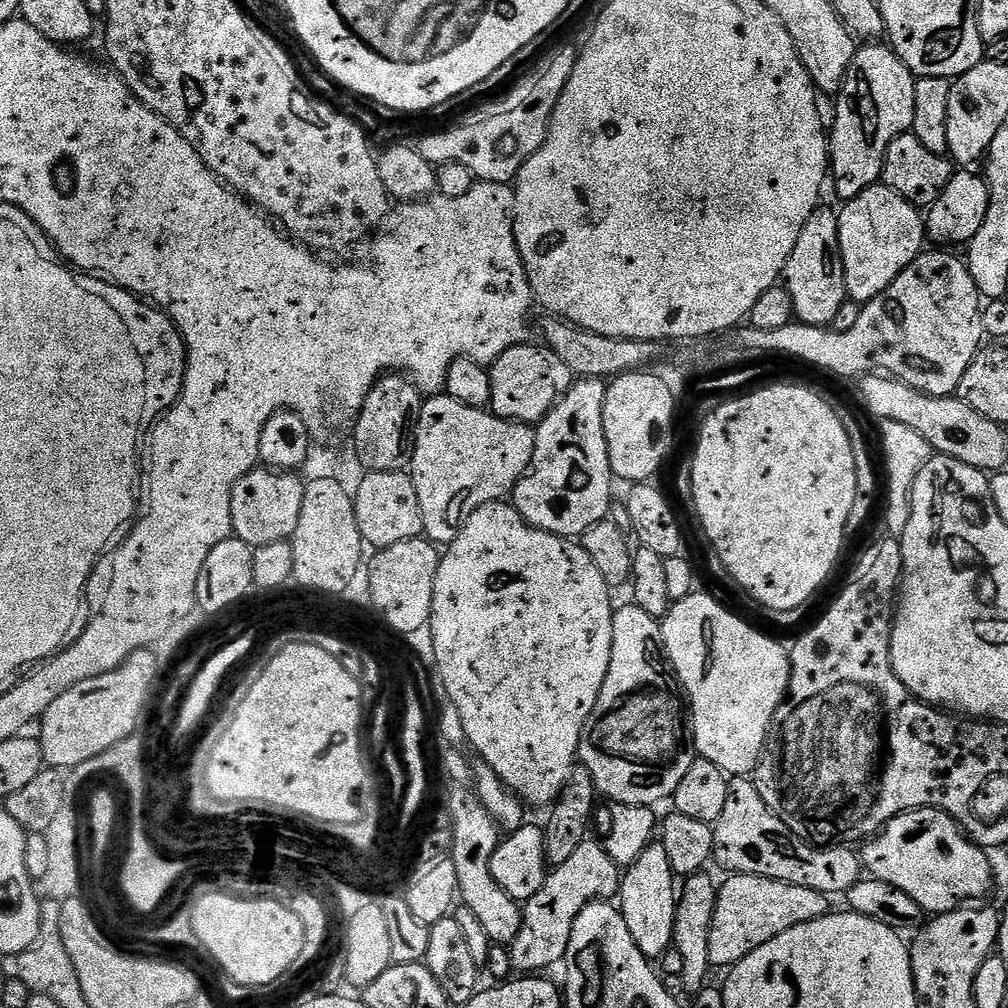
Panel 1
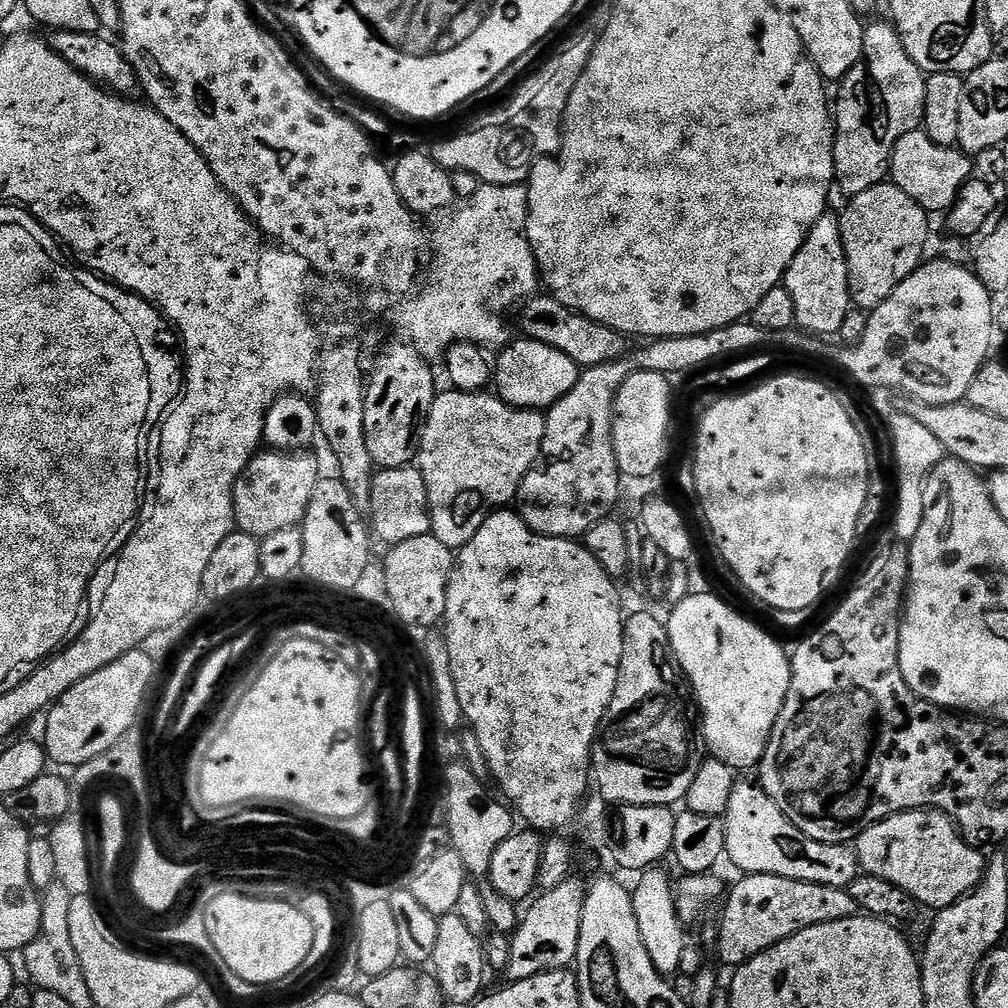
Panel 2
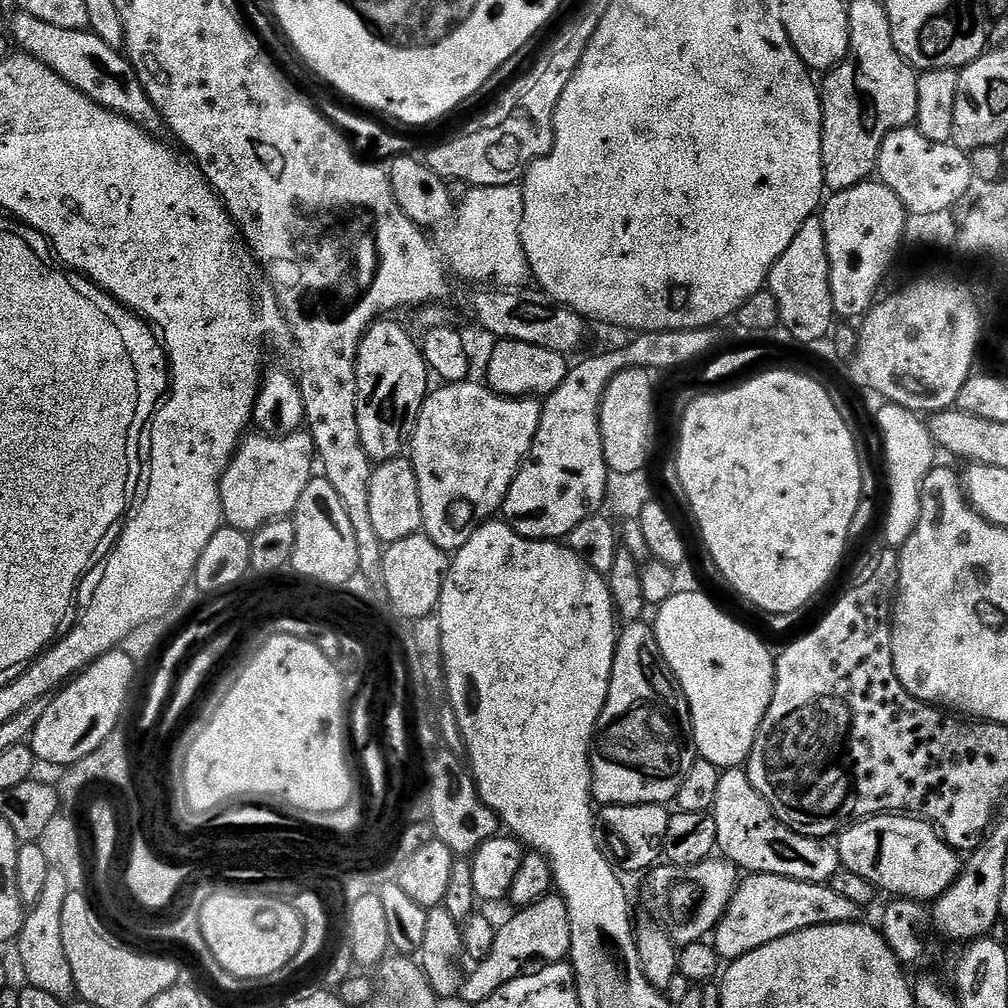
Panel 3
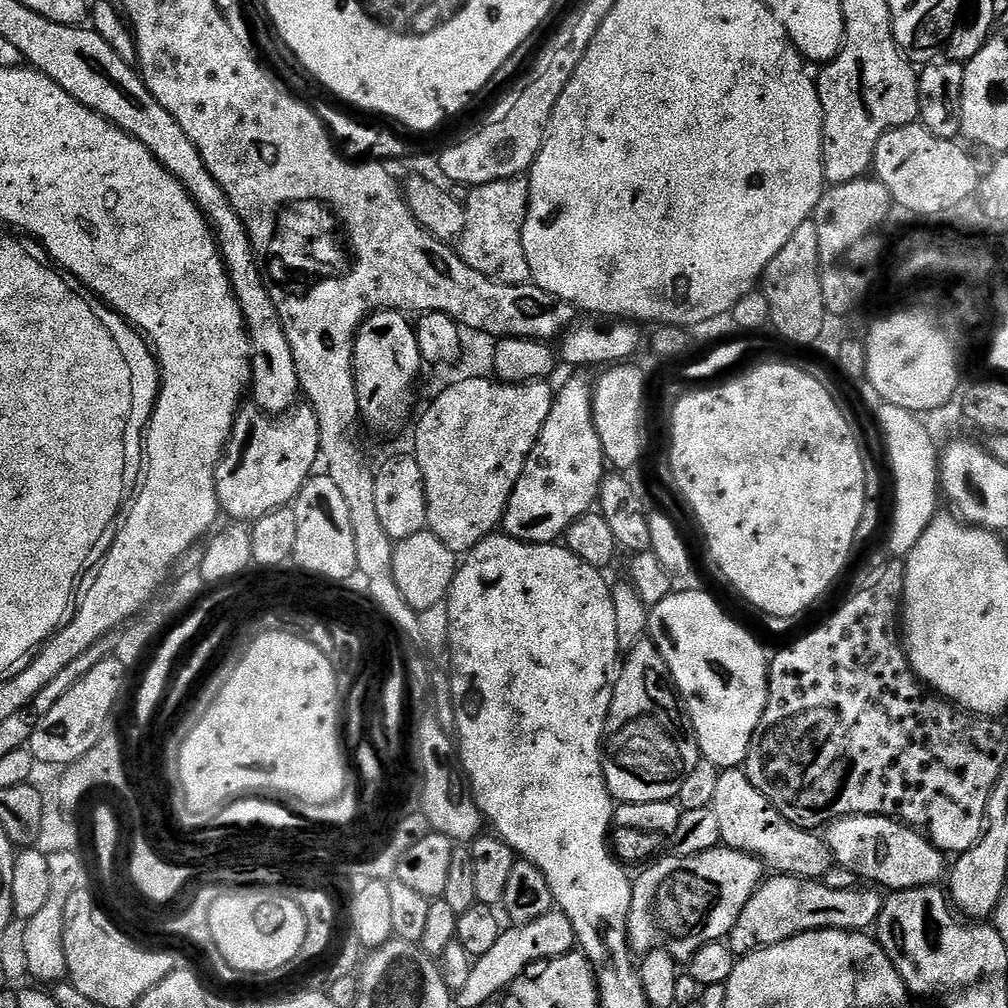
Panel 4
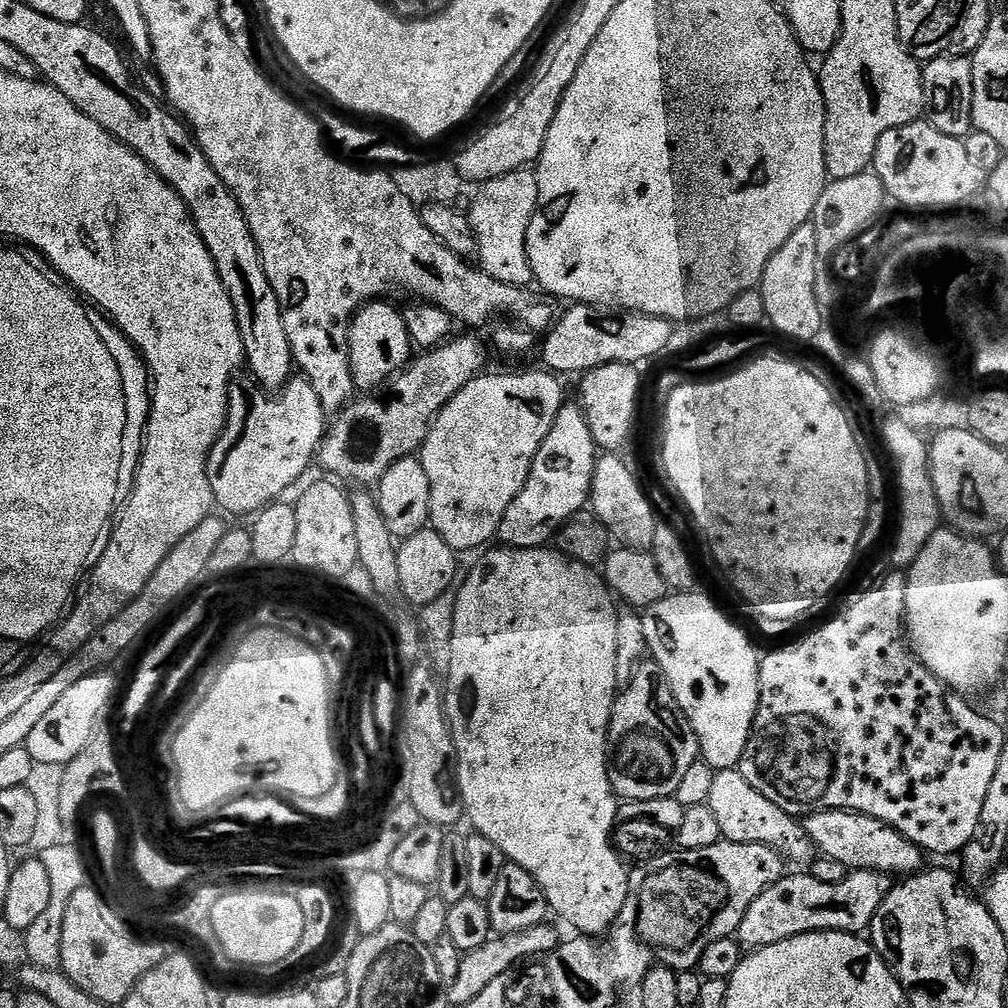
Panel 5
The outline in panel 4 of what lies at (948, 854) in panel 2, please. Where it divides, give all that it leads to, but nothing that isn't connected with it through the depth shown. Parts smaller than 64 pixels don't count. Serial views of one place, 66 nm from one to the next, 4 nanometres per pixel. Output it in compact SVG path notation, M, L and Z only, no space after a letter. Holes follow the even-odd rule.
M844 816L827 825L826 839L835 863L881 889L900 892L904 888L926 888L935 885L946 872L945 853L935 848L924 833L891 816Z

